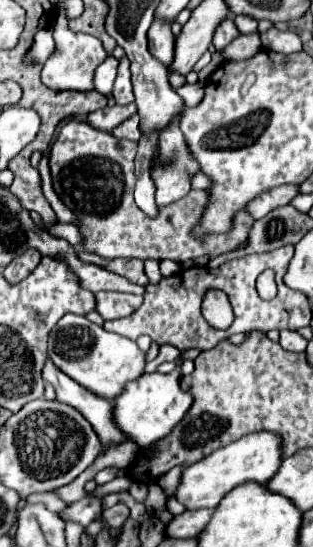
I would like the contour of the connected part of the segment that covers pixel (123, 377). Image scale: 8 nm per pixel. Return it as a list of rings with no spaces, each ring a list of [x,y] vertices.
[[[69,313],[61,317],[49,337],[49,359],[73,381],[103,399],[119,397],[129,381],[141,377],[145,373],[145,357],[147,353],[141,351],[135,341],[105,331],[85,315]]]

